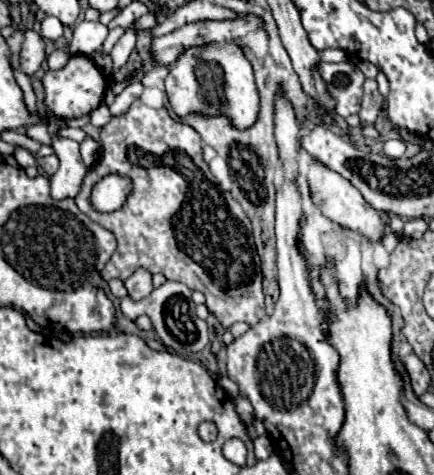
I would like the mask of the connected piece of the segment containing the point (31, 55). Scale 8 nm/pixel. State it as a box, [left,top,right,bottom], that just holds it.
[20,30,46,76]

